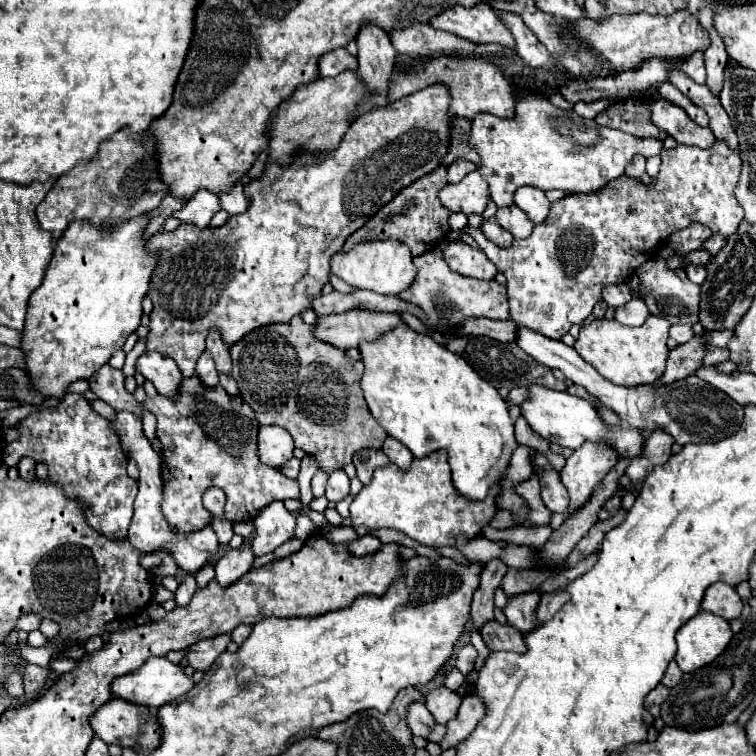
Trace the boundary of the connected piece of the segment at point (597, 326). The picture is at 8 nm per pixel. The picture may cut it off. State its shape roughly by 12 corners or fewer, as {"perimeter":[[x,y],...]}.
{"perimeter":[[594,320],[574,344],[606,380],[654,384],[670,322]]}

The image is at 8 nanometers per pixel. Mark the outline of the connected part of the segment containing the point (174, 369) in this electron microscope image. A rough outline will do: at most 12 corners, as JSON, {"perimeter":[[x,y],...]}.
{"perimeter":[[144,352],[136,370],[160,394],[174,394],[182,382],[176,362]]}

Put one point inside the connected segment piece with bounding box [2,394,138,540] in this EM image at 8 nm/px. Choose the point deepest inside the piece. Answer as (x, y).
(77, 444)

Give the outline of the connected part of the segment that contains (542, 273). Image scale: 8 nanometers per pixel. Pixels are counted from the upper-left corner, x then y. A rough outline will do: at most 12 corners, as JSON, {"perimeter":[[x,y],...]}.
{"perimeter":[[664,148],[654,186],[568,194],[528,238],[464,230],[510,318],[560,340],[668,234],[732,236],[740,156]]}

